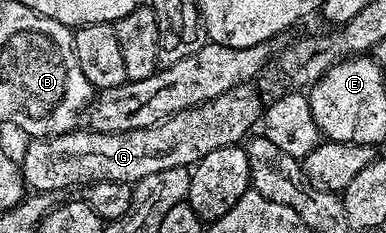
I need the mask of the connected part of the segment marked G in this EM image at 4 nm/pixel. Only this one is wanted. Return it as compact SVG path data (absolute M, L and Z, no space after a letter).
M253 83L236 86L225 94L220 94L218 98L211 99L208 103L179 111L178 114L172 115L160 124L155 124L154 127L140 127L138 130L126 132L93 132L90 128L85 128L85 130L76 128L58 136L33 137L27 141L28 146L22 158L20 157L24 183L37 193L54 194L56 190L66 190L76 184L86 186L94 181L116 181L132 186L142 178L161 170L194 166L212 150L241 143L249 135L248 130L255 123L256 125L259 123L263 115L264 101L262 102L255 88Z

